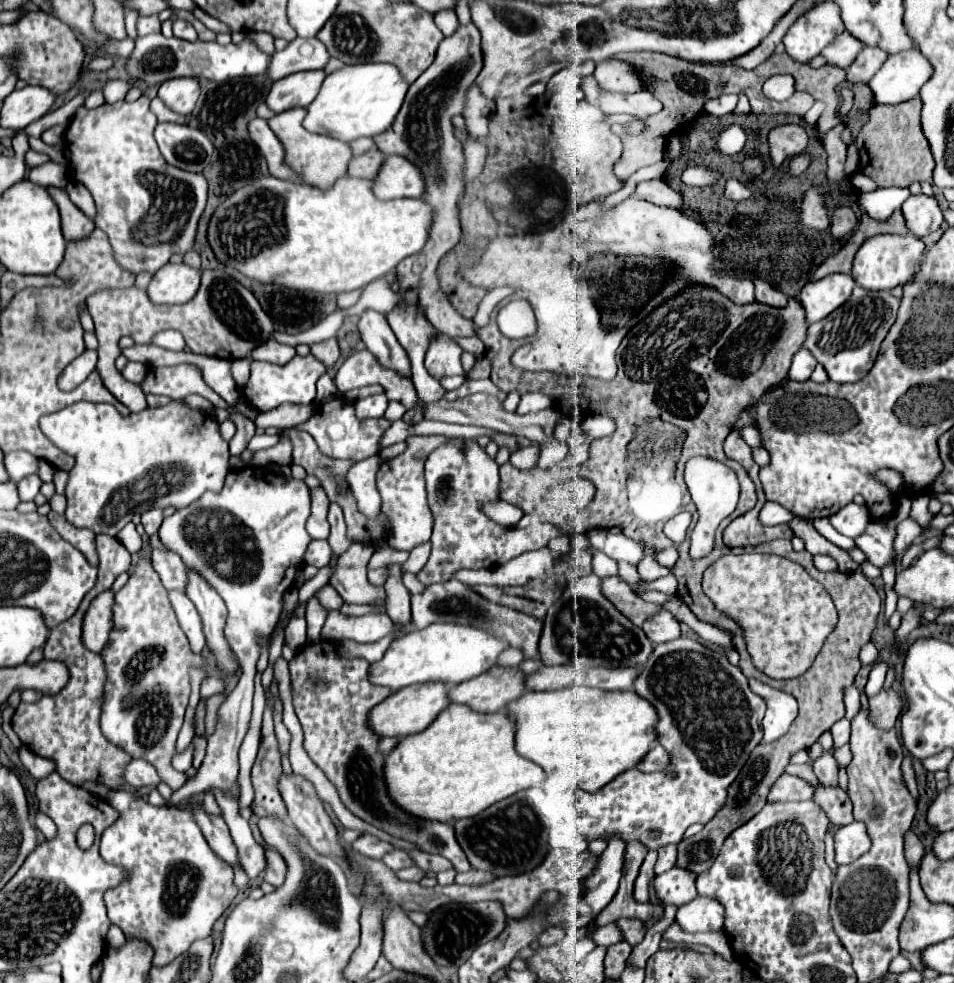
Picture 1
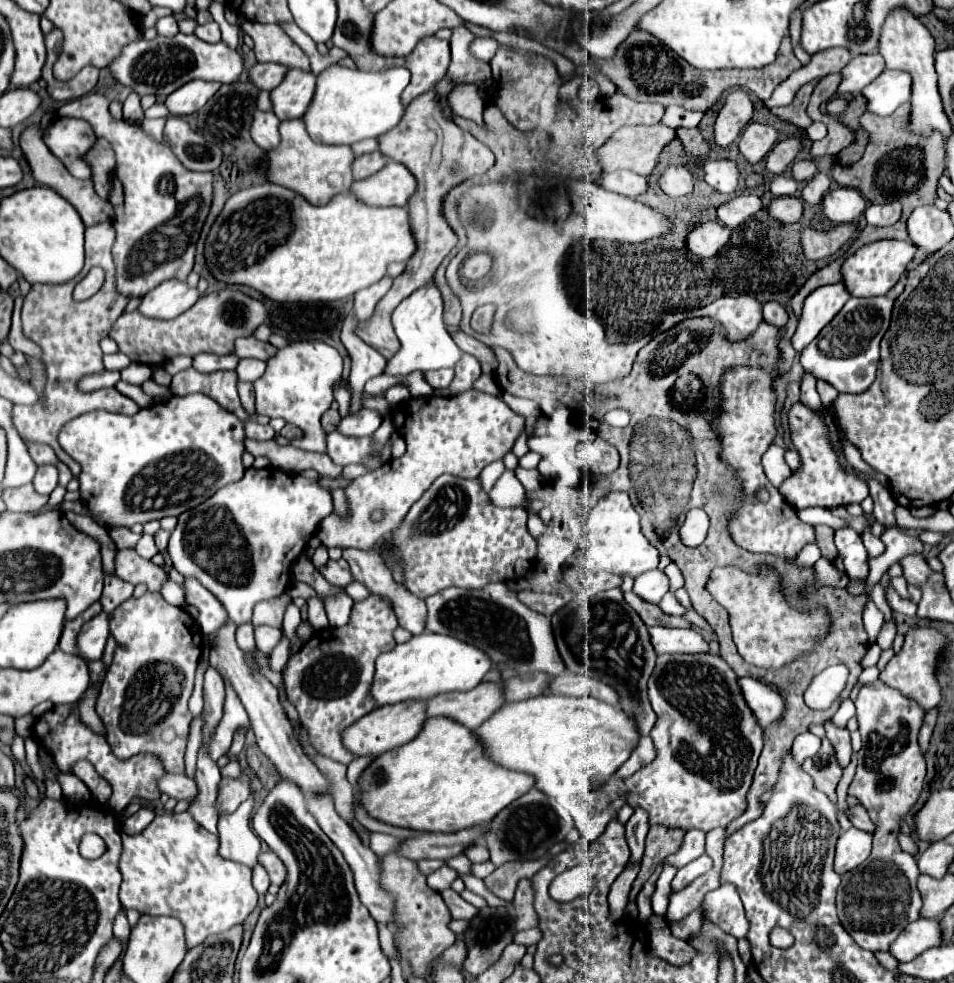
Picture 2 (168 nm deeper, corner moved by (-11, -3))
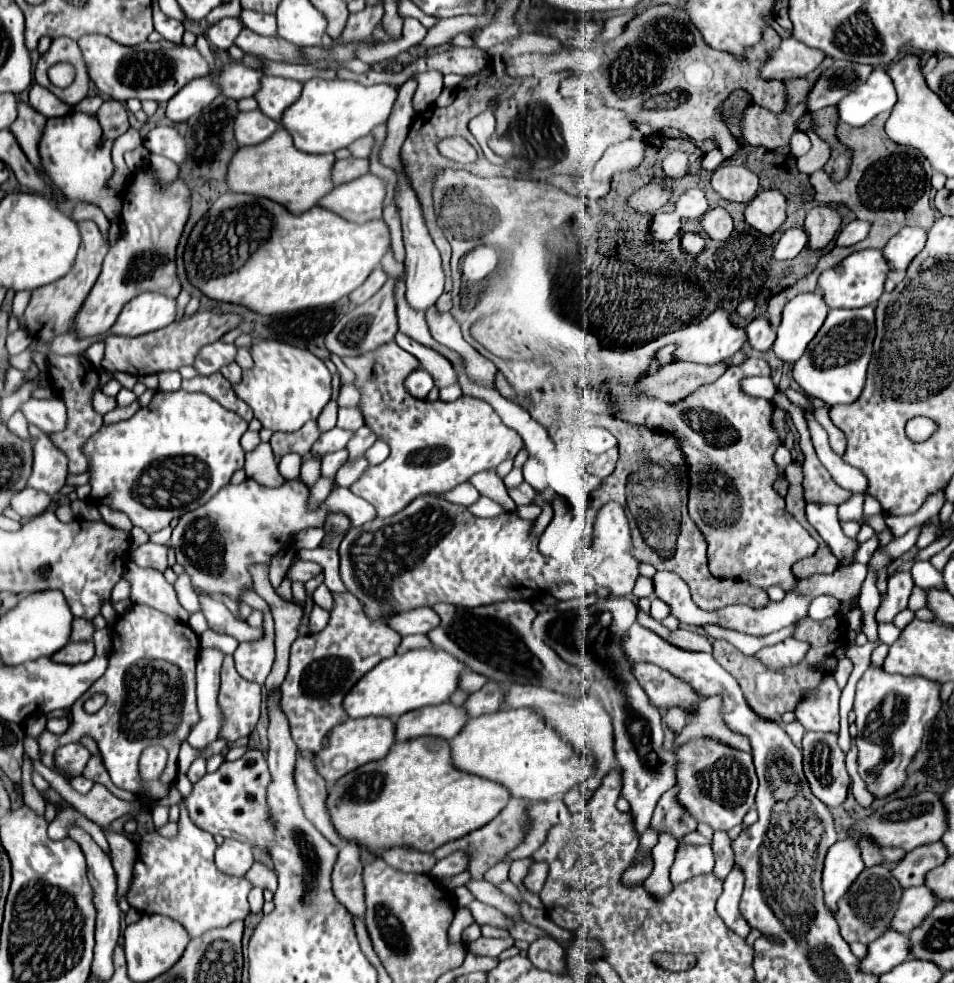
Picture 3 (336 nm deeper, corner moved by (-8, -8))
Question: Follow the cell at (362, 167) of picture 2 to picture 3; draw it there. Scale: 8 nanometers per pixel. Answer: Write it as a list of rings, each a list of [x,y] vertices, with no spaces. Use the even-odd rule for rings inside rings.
[[[348,158],[348,160],[338,160],[332,176],[334,176],[334,184],[346,184],[350,180],[356,180],[364,174],[370,172],[370,160],[362,160],[362,158]]]

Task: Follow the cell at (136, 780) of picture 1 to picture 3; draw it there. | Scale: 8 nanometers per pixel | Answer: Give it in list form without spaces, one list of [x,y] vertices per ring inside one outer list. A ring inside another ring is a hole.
[[[246,750],[246,754],[234,762],[222,762],[222,766],[206,774],[200,782],[192,786],[192,792],[184,798],[188,814],[192,822],[210,832],[220,834],[224,838],[236,838],[252,842],[268,850],[268,830],[264,830],[264,818],[268,818],[266,806],[266,786],[270,782],[268,764],[260,750]]]

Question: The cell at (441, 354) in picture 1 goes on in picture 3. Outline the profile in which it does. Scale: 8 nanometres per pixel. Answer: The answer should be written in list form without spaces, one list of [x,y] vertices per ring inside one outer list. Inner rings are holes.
[[[404,176],[404,182],[402,182],[402,188],[400,188],[400,194],[398,194],[398,208],[400,208],[404,244],[406,244],[406,284],[416,284],[414,292],[406,292],[408,304],[414,310],[426,312],[430,306],[436,304],[436,300],[444,292],[444,272],[442,272],[442,266],[440,266],[438,248],[434,246],[434,242],[432,242],[432,238],[426,230],[416,192],[410,188],[410,182],[408,182],[406,176]]]

